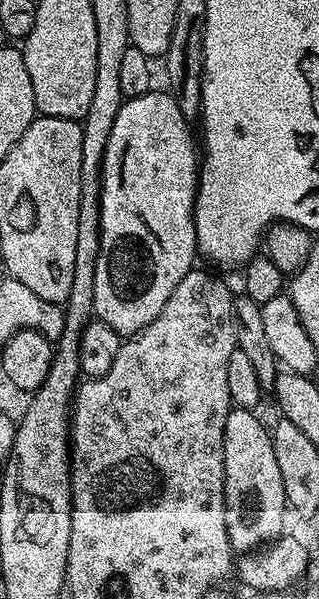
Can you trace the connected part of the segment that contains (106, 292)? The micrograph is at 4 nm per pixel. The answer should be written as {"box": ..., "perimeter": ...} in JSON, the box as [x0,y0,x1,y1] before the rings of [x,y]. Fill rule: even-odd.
{"box":[94,89,201,337],"perimeter":[[[152,89],[123,102],[103,154],[94,314],[120,337],[136,335],[165,309],[169,293],[177,289],[185,273],[193,270],[191,262],[197,259],[195,192],[201,166],[197,158],[197,139],[191,136],[192,124],[181,113],[174,95],[163,91]]]}

